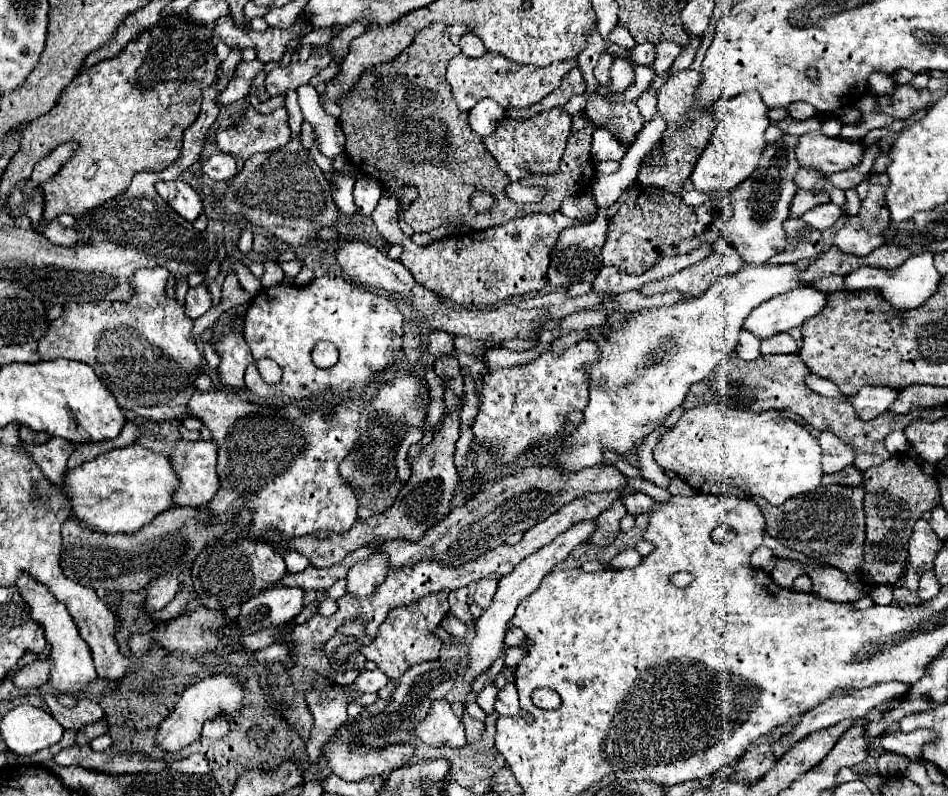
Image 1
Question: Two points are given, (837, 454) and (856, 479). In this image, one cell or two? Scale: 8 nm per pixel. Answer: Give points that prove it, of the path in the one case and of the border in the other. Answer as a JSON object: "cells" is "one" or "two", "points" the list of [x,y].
{"cells":"two","points":[[825,474],[837,473],[838,471],[842,471],[844,467],[853,464]]}

